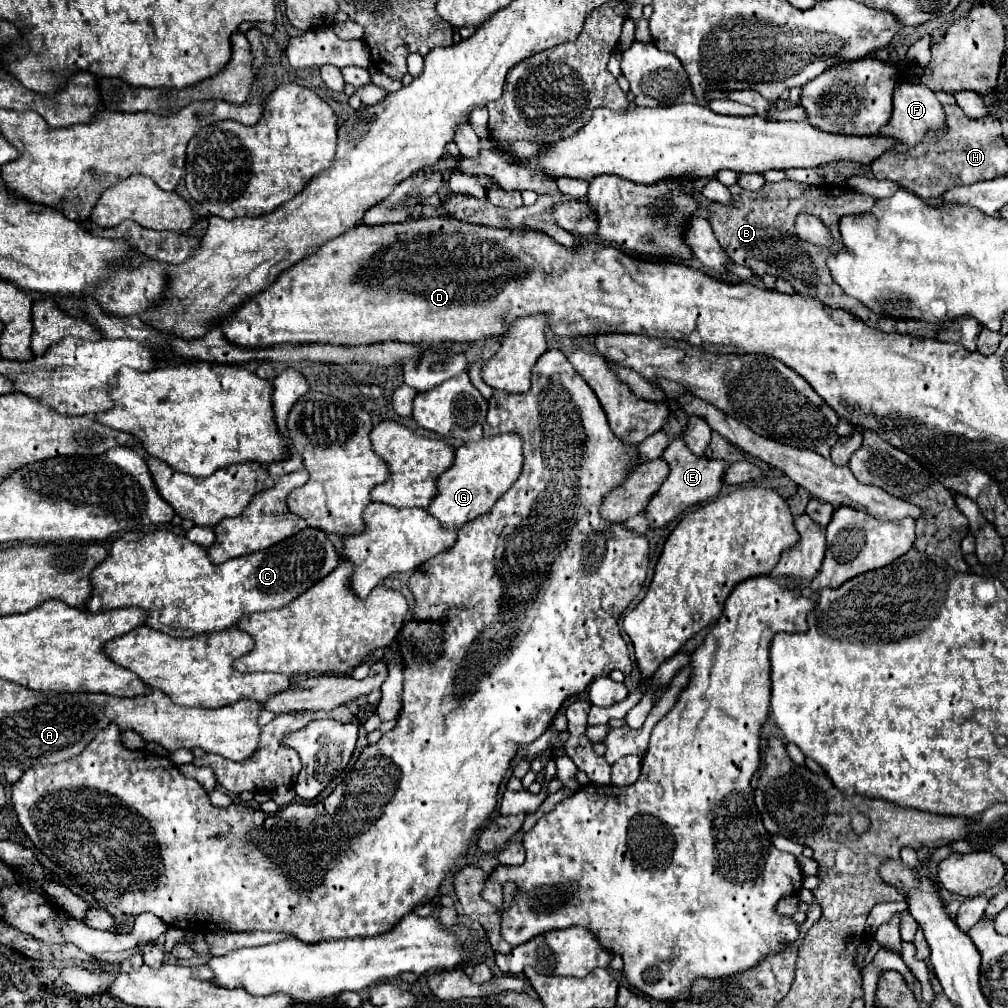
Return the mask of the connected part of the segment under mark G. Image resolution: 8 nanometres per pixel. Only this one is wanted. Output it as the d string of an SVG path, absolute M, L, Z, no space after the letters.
M514 434L482 438L478 442L464 442L456 450L452 468L448 468L436 482L438 492L426 508L442 528L462 528L466 522L492 510L496 500L518 480L522 472L522 444Z

